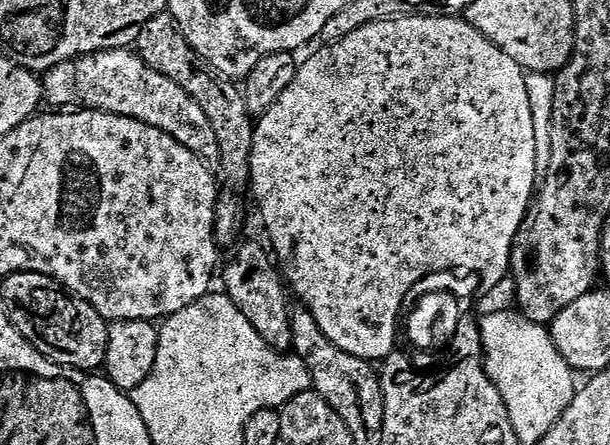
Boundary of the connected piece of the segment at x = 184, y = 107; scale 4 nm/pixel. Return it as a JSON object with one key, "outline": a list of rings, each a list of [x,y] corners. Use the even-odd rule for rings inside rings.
{"outline":[[[101,50],[66,59],[48,68],[43,75],[43,95],[57,109],[81,108],[90,111],[110,111],[116,115],[139,119],[173,135],[183,146],[201,156],[206,164],[220,164],[219,140],[211,130],[207,113],[199,109],[199,101],[187,93],[171,77],[151,69],[138,57],[136,50]]]}

